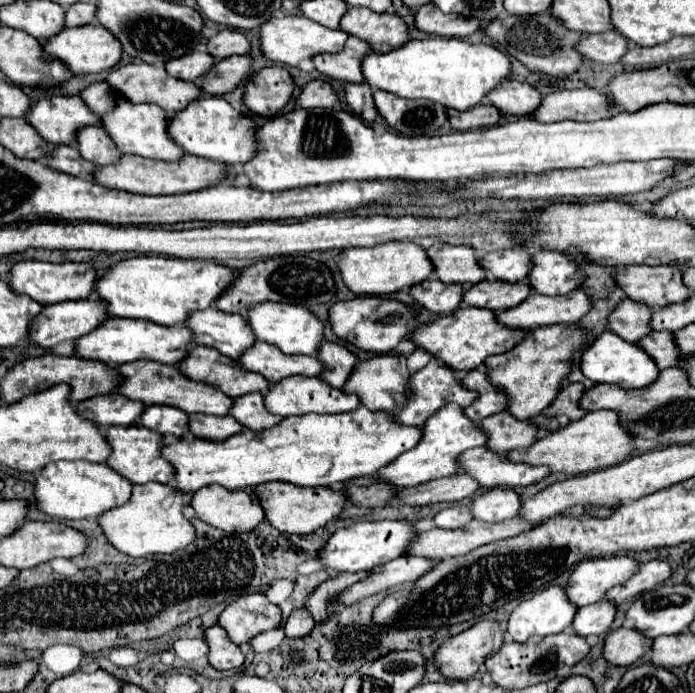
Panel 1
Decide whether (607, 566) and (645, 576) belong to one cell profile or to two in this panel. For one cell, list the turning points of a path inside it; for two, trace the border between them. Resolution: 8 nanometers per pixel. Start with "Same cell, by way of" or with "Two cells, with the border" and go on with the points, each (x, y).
Two cells, with the border (604, 598), (604, 595), (616, 585), (621, 585), (628, 581), (639, 569), (639, 564)

